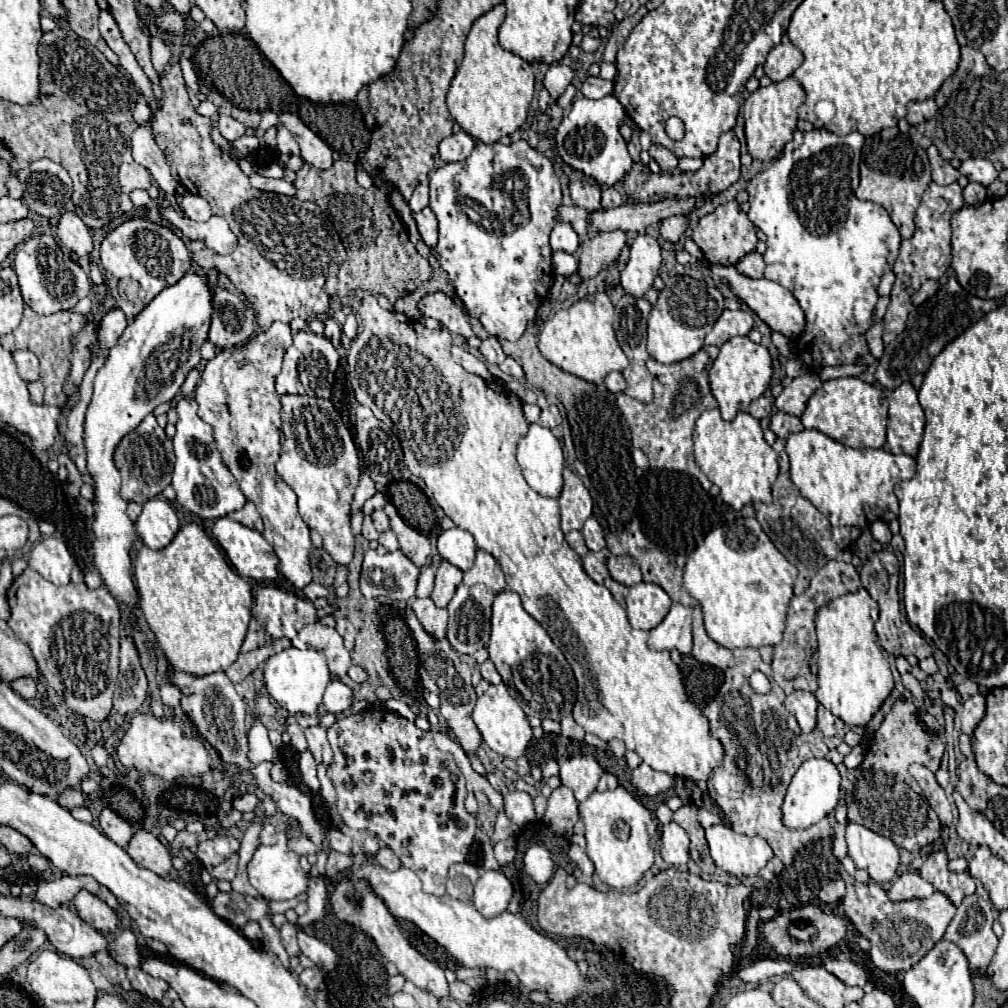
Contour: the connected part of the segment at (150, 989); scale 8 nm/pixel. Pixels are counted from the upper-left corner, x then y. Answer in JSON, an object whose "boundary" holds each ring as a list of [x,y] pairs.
{"boundary":[[[137,966],[137,968],[127,968],[127,978],[129,978],[131,986],[133,986],[137,992],[141,992],[141,994],[153,998],[153,1000],[161,1000],[161,998],[165,996],[165,992],[169,990],[169,984],[167,984],[165,980],[151,978],[151,976],[145,974],[139,966]]]}

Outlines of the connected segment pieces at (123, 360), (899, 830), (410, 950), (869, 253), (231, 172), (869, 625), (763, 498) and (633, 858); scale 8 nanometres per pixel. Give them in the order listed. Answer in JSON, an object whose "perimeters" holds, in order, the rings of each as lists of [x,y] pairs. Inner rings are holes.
{"perimeters":[[[[187,274],[177,284],[167,286],[163,292],[159,292],[151,304],[147,304],[133,322],[125,328],[119,342],[109,348],[107,364],[97,372],[95,376],[95,388],[93,388],[93,400],[87,408],[85,416],[85,446],[87,446],[87,470],[95,480],[95,522],[93,522],[93,556],[95,566],[103,578],[103,586],[123,604],[129,608],[137,602],[137,590],[131,580],[131,546],[133,546],[133,522],[127,516],[127,502],[119,496],[121,486],[121,474],[113,464],[113,450],[119,444],[119,440],[137,428],[141,420],[151,414],[161,402],[173,400],[173,396],[179,392],[179,386],[183,384],[187,372],[195,368],[201,360],[199,348],[207,340],[207,330],[211,322],[211,286],[207,284],[205,276],[199,274]]],[[[909,698],[895,700],[891,712],[883,718],[879,730],[875,732],[871,750],[867,750],[861,766],[853,770],[849,770],[845,764],[837,766],[843,778],[841,788],[845,790],[849,822],[861,824],[881,836],[887,836],[897,846],[903,846],[909,852],[919,850],[927,842],[935,842],[941,836],[939,818],[921,794],[917,780],[909,774],[909,766],[913,762],[919,762],[931,772],[937,772],[943,752],[945,744],[941,742],[941,738],[937,736],[935,742],[935,738],[921,728],[915,704]]],[[[349,878],[341,880],[335,888],[335,892],[331,894],[331,906],[333,906],[333,912],[339,920],[343,922],[349,922],[353,926],[359,926],[365,934],[369,934],[379,952],[383,954],[385,960],[393,962],[397,966],[397,970],[405,976],[405,980],[413,982],[415,986],[419,986],[421,990],[427,990],[429,994],[433,994],[437,1000],[449,996],[449,982],[445,978],[445,972],[441,966],[437,966],[435,962],[429,962],[425,956],[421,956],[407,940],[405,936],[399,932],[397,928],[397,922],[395,918],[389,914],[387,906],[383,904],[383,900],[379,900],[371,888],[367,886],[367,882],[353,882]]],[[[811,130],[811,132],[795,132],[793,140],[785,144],[783,152],[779,154],[779,158],[775,160],[775,164],[771,164],[769,168],[761,170],[759,174],[755,174],[749,184],[747,184],[747,194],[749,194],[749,204],[751,204],[751,210],[749,210],[749,220],[765,232],[767,236],[767,252],[763,254],[765,258],[765,278],[767,280],[773,280],[781,286],[785,286],[799,302],[799,306],[805,310],[805,318],[807,318],[807,326],[805,326],[805,332],[803,336],[799,338],[799,344],[795,340],[795,346],[797,346],[797,354],[799,358],[811,368],[811,370],[819,370],[819,368],[825,368],[825,366],[839,366],[839,364],[851,364],[855,362],[857,356],[863,356],[867,354],[867,346],[865,346],[865,332],[871,328],[871,314],[873,314],[873,308],[877,304],[877,286],[879,286],[879,280],[883,274],[891,272],[893,264],[895,264],[895,258],[899,254],[899,244],[901,244],[901,236],[899,236],[899,230],[897,226],[891,222],[887,210],[875,202],[865,202],[865,200],[859,200],[855,196],[855,188],[859,186],[859,158],[861,158],[861,146],[863,146],[865,138],[859,134],[859,132],[851,132],[847,136],[837,136],[829,130]]],[[[173,64],[169,74],[165,74],[161,78],[161,86],[163,86],[165,98],[163,98],[163,106],[157,114],[157,118],[153,122],[153,132],[155,132],[157,144],[161,146],[161,150],[167,156],[173,178],[181,186],[185,186],[189,192],[203,196],[211,204],[213,214],[225,218],[231,226],[231,232],[239,240],[237,248],[227,256],[219,256],[219,254],[207,250],[202,242],[190,241],[188,250],[191,258],[201,268],[213,268],[221,276],[227,276],[231,280],[231,284],[241,294],[245,294],[245,298],[251,302],[251,306],[255,310],[255,318],[257,318],[257,324],[259,324],[261,332],[269,330],[269,326],[275,320],[289,324],[293,318],[311,320],[313,316],[327,314],[329,294],[325,292],[325,280],[331,274],[337,274],[341,262],[345,260],[345,248],[343,248],[341,238],[335,232],[331,220],[313,202],[301,202],[297,198],[255,190],[249,184],[249,178],[239,168],[239,160],[235,156],[231,156],[229,152],[221,150],[211,140],[211,134],[209,134],[211,118],[199,116],[195,112],[195,108],[191,106],[191,100],[187,96],[187,88],[185,88],[185,80],[181,76],[181,66],[179,64]]],[[[867,590],[833,598],[823,604],[815,616],[819,642],[819,688],[815,692],[815,698],[849,726],[865,726],[893,690],[889,662],[883,656],[881,648],[875,644],[874,624],[878,617],[878,604]]],[[[707,410],[697,418],[695,432],[695,462],[701,472],[721,490],[721,500],[735,510],[753,502],[771,502],[771,484],[779,474],[779,456],[765,442],[763,430],[757,418],[747,412],[739,412],[735,420],[725,422],[721,412]]],[[[623,786],[607,792],[595,790],[587,800],[579,804],[579,814],[585,824],[587,854],[595,864],[597,876],[617,890],[635,886],[639,878],[653,866],[653,838],[657,836],[654,815]]]]}

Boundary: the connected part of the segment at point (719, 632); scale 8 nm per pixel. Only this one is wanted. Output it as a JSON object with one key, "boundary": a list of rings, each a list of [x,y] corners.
{"boundary":[[[737,518],[735,524],[711,530],[683,568],[685,588],[703,608],[707,634],[731,650],[781,642],[795,576],[797,568],[779,554],[755,518]]]}

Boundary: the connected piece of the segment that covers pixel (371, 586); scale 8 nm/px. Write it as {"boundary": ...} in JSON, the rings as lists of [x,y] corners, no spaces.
{"boundary":[[[367,550],[361,570],[361,592],[365,598],[387,596],[397,602],[407,602],[415,596],[419,568],[401,552],[377,554]]]}

